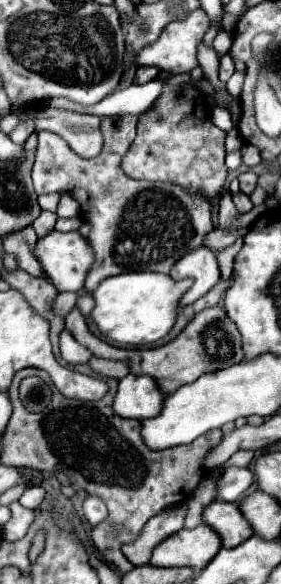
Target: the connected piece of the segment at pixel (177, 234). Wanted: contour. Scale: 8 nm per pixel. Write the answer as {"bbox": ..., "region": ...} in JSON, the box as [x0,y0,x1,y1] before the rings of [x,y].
{"bbox":[33,116,213,290],"region":[[[105,116],[101,118],[101,132],[105,138],[103,150],[99,156],[85,160],[79,154],[75,154],[69,144],[53,134],[53,132],[37,132],[39,136],[39,146],[37,146],[37,158],[33,165],[33,186],[37,195],[50,192],[67,192],[71,194],[79,204],[81,212],[85,212],[85,220],[91,222],[91,232],[89,232],[89,244],[93,246],[93,252],[97,256],[97,262],[93,264],[85,288],[95,290],[101,280],[123,274],[123,272],[163,272],[169,274],[173,264],[185,256],[185,252],[191,252],[193,248],[201,246],[205,236],[213,230],[213,220],[211,220],[211,202],[209,198],[195,196],[187,188],[177,186],[177,184],[167,184],[167,182],[139,182],[131,180],[121,172],[121,158],[129,150],[131,142],[137,134],[137,116]]]}

